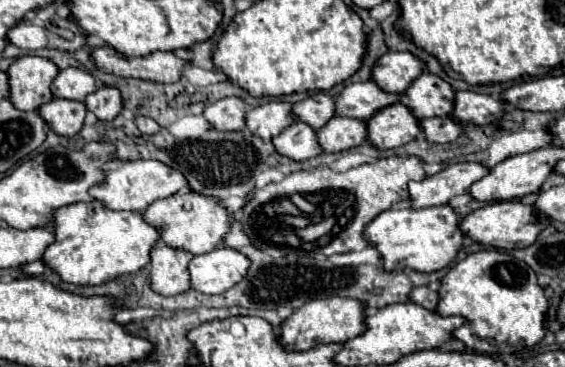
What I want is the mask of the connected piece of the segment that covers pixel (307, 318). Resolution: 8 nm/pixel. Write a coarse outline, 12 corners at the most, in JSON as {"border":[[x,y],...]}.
{"border":[[312,299],[282,321],[284,351],[364,333],[364,305]]}

